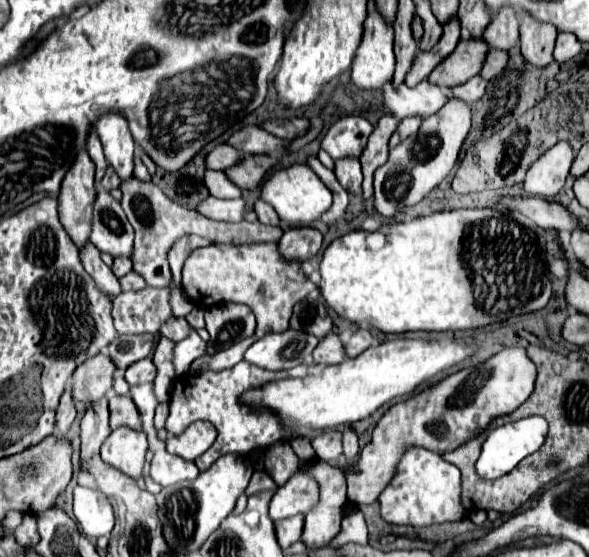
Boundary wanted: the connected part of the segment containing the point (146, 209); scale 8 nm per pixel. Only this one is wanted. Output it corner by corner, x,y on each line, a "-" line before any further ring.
131,177
127,183
121,183
123,199
121,207
127,213
129,223
135,229
135,247
133,247
133,271
137,271
149,287
167,287
171,281
171,271
167,263
167,253
173,247
173,243
179,237
185,235
199,235
209,239
211,243
231,243
231,245
245,245
245,243
265,243
273,241
277,243
283,235
281,227
267,227
261,225
259,221
249,223
249,221
239,221
239,223
221,223
221,221
211,221
199,211
181,207
179,203
171,201
157,185
153,183
143,183
135,177

